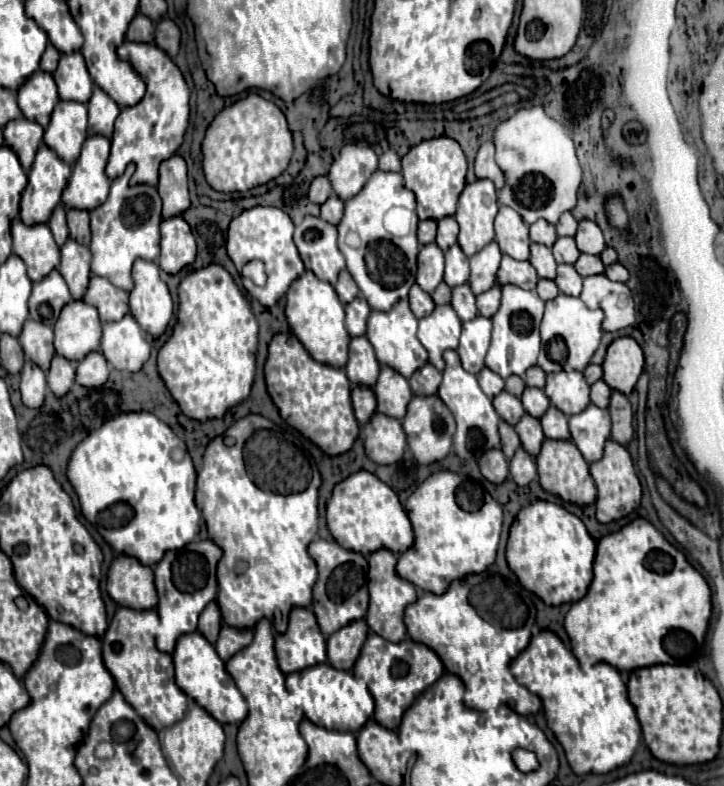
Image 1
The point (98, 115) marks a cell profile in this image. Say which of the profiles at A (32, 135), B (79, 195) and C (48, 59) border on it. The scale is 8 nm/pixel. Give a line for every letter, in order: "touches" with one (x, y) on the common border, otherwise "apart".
A: apart
B: touches (99, 135)
C: apart

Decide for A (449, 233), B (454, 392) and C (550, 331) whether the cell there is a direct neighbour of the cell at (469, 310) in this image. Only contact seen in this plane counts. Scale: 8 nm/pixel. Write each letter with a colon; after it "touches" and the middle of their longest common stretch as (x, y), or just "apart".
A: apart
B: apart
C: apart

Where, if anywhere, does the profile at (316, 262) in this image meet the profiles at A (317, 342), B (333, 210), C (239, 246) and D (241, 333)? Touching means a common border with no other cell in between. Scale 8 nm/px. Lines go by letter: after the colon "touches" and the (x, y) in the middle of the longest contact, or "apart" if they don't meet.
A: touches (319, 278)
B: touches (326, 221)
C: touches (298, 249)
D: apart

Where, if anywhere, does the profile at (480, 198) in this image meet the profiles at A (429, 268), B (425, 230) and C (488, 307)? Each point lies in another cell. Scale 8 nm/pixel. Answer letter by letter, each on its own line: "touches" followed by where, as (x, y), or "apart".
A: apart
B: apart
C: apart

